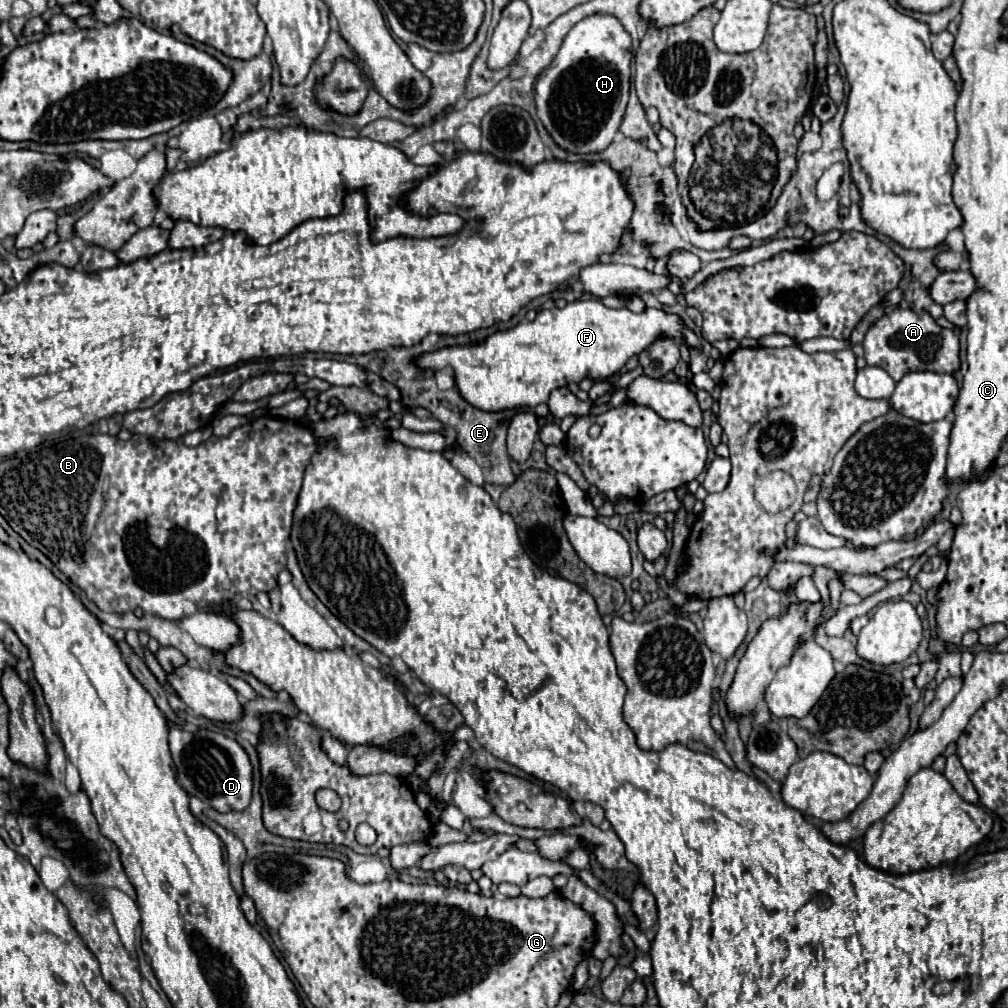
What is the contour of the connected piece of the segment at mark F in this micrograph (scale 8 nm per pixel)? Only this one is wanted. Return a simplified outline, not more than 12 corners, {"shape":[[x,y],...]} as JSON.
{"shape":[[576,300],[442,348],[480,410],[534,408],[618,374],[656,338],[702,350],[678,314]]}

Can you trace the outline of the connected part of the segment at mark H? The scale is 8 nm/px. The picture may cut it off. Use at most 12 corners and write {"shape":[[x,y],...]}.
{"shape":[[580,20],[534,84],[564,150],[602,152],[630,90],[632,38]]}

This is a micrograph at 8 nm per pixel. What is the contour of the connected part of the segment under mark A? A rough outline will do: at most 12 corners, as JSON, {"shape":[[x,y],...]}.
{"shape":[[896,308],[862,342],[868,366],[954,374],[960,344],[920,310]]}

